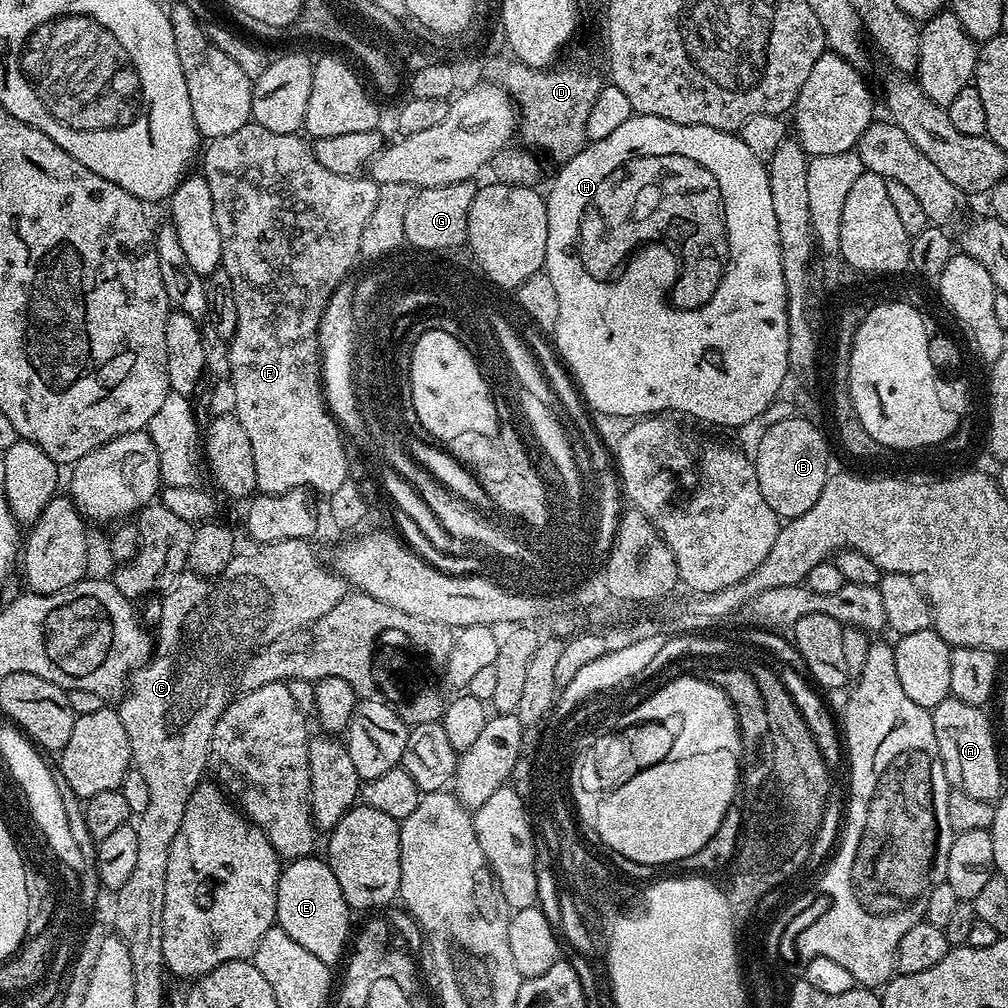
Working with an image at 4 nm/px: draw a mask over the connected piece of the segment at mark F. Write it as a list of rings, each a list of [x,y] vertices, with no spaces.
[[[255,122],[242,126],[242,130],[234,130],[234,134],[219,136],[203,149],[202,175],[210,186],[210,202],[214,204],[214,222],[218,226],[218,234],[222,238],[222,258],[220,263],[230,274],[230,282],[234,286],[234,302],[238,306],[238,326],[228,346],[230,358],[230,374],[232,381],[232,402],[234,415],[246,430],[250,438],[250,446],[254,446],[254,474],[258,474],[257,489],[264,494],[279,494],[297,490],[311,490],[313,493],[331,494],[350,479],[348,472],[349,449],[340,449],[340,442],[333,428],[328,401],[325,399],[325,386],[322,383],[322,341],[319,326],[322,316],[331,301],[335,290],[344,280],[349,279],[350,271],[360,256],[360,239],[366,221],[378,203],[380,184],[375,179],[364,180],[363,175],[343,176],[334,174],[334,170],[326,170],[322,162],[312,153],[307,139],[299,140],[296,134],[274,134],[274,130],[266,130]]]

